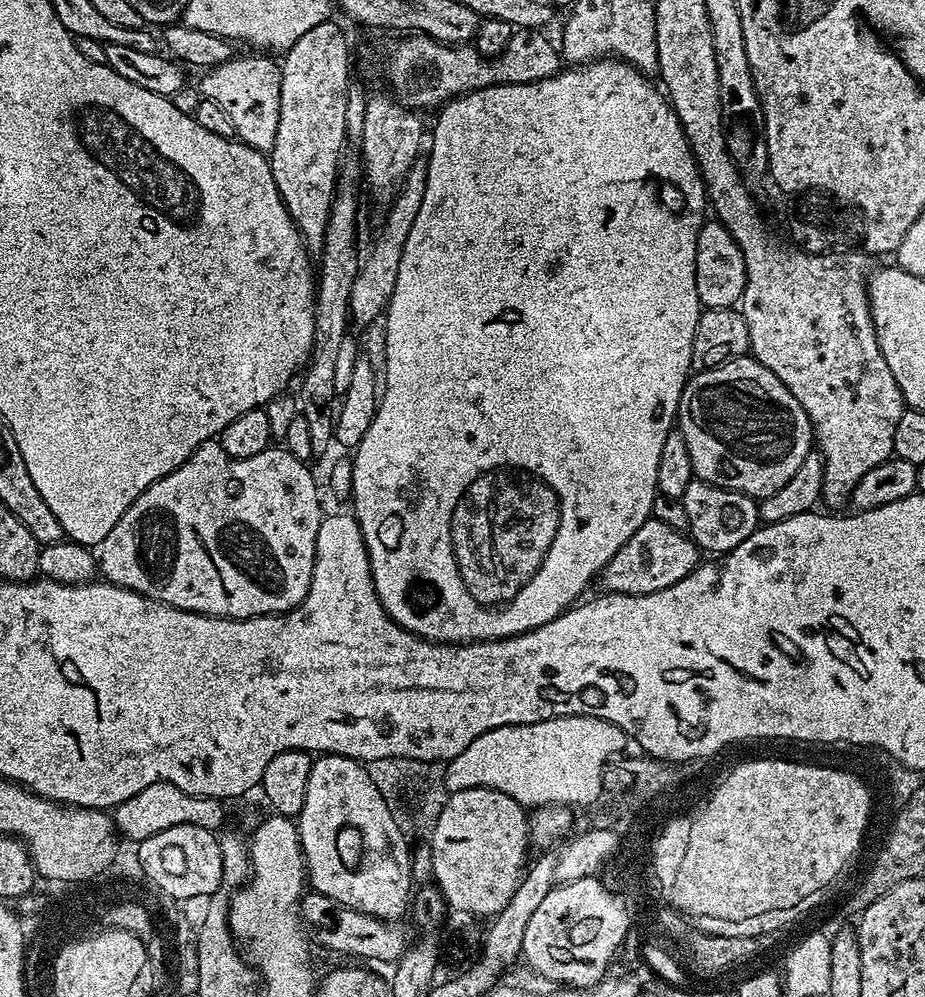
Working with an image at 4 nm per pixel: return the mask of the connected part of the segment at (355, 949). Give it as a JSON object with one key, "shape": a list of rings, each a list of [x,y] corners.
{"shape":[[[317,894],[307,897],[302,908],[302,916],[311,927],[312,924],[316,927],[317,941],[315,940],[315,943],[325,944],[332,952],[345,952],[348,956],[357,956],[356,960],[360,962],[368,962],[364,960],[395,962],[404,955],[406,941],[404,941],[404,932],[399,928],[401,926],[399,923],[380,920],[368,913],[360,913],[358,910],[347,908]]]}

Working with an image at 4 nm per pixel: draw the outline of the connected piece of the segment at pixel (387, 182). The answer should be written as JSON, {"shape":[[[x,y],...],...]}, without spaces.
{"shape":[[[374,93],[369,97],[364,119],[364,132],[360,138],[362,147],[362,170],[365,183],[368,182],[373,198],[383,206],[391,205],[405,173],[421,155],[422,138],[426,136],[419,116],[413,109],[407,109],[391,95]]]}

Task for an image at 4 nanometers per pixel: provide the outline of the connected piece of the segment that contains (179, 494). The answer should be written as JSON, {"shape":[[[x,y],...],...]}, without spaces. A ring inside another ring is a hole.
{"shape":[[[219,439],[207,440],[196,448],[194,455],[182,466],[178,466],[173,472],[150,485],[128,507],[126,514],[118,518],[114,530],[106,534],[106,538],[98,545],[98,568],[102,576],[104,572],[103,579],[109,584],[128,588],[131,592],[137,592],[171,608],[183,612],[197,612],[203,616],[224,616],[227,620],[245,620],[255,616],[274,616],[278,612],[289,612],[299,606],[308,593],[316,561],[318,526],[322,519],[320,492],[316,489],[316,480],[308,467],[305,461],[294,458],[294,454],[290,454],[280,446],[269,446],[262,454],[254,454],[254,458],[233,460],[226,454],[226,450],[222,450]]]}

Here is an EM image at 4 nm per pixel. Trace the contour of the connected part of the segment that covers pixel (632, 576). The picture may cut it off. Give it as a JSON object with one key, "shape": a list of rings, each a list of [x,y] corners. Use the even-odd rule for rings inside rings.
{"shape":[[[649,518],[647,522],[610,558],[608,565],[598,577],[605,593],[617,592],[627,596],[641,596],[658,590],[666,590],[666,586],[674,586],[674,582],[682,582],[701,563],[702,552],[696,547],[691,535],[671,528],[664,520]]]}

